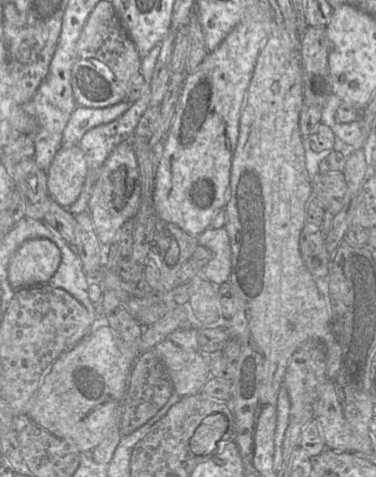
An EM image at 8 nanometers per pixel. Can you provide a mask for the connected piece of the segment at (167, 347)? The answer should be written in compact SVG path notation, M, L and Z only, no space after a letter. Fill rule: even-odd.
M164 339L155 347L170 376L173 390L181 397L203 392L211 378L209 355L186 350Z

